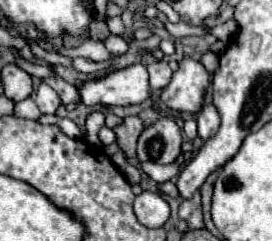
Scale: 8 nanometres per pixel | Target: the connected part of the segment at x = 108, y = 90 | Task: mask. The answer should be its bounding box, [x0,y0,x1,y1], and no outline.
[78,63,150,107]

